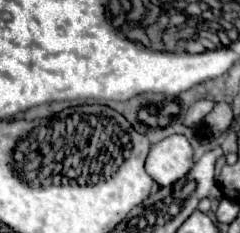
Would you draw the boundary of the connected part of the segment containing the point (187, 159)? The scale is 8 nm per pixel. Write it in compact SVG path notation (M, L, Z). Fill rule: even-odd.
M173 134L151 146L145 170L159 186L171 186L193 166L193 148L185 136Z

